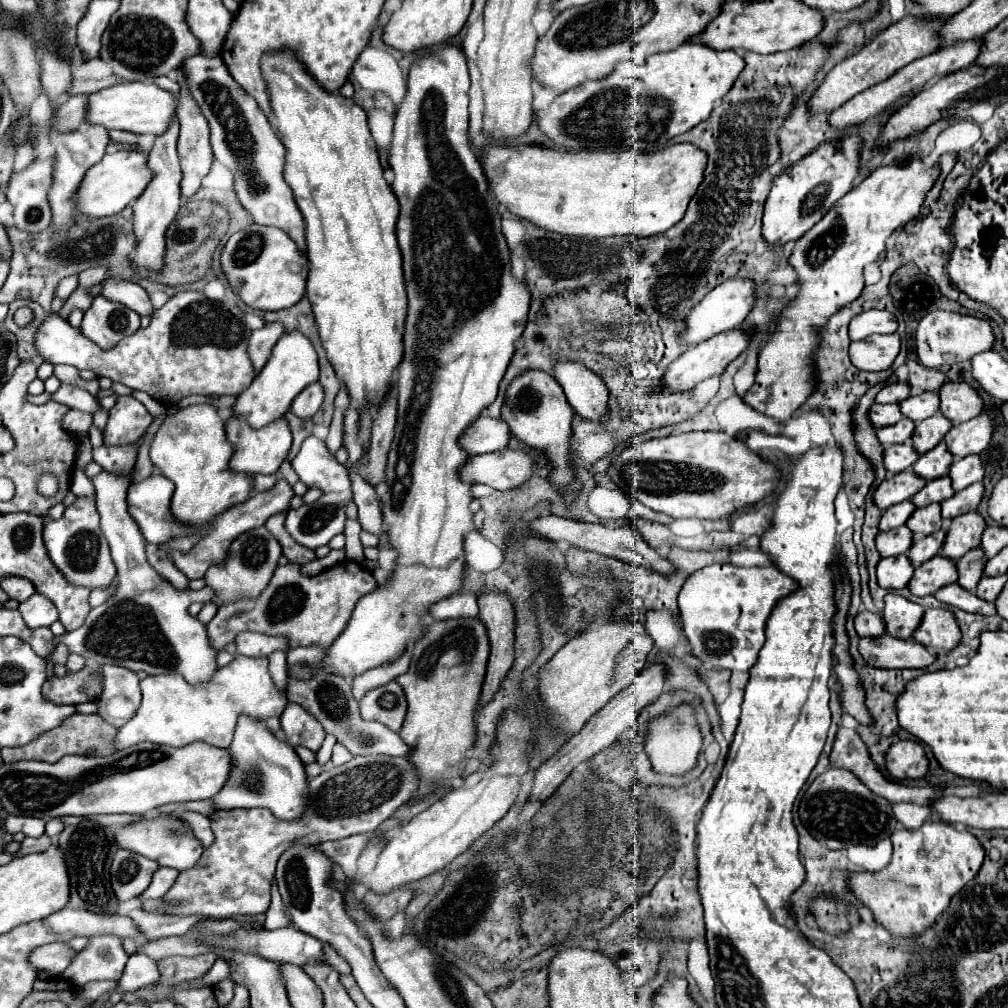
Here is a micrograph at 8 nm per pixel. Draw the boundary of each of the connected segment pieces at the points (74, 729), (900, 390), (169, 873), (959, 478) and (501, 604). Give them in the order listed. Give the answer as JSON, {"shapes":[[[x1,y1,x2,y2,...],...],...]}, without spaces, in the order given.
{"shapes":[[[72,714,68,716,58,728,52,728,52,732,44,732,38,738,34,738,30,744,26,746,18,746,18,748,2,748,2,758,4,762,12,764,16,760,42,760,42,762,58,762,62,756,66,754,86,754,88,750,96,750,98,756,102,754,112,754,112,740,116,738,116,728,108,722,104,722,98,714]],[[902,382,896,384,886,384,878,394,876,394,876,402,878,404,898,404,900,400,910,396,910,388]],[[160,868,156,874,154,874,154,878,152,878,152,884,150,884,150,888,148,890,144,890,140,896,138,896,138,900,140,902,144,902,144,900,156,900,156,898,164,898,164,894,172,888,172,884,176,882,176,878,178,878,178,872,176,870,172,870,172,868]],[[964,456,950,464,948,476,952,480,952,488,958,492,974,482,980,482,984,478,984,468,978,456]],[[500,592,480,594,478,606,480,606,480,620,484,622,484,626,488,630,488,640,490,640,490,660,488,660,488,672,486,672,486,680,482,686,482,700,480,700,480,706,482,706,484,702,492,700,492,696,498,690,500,682,504,680,506,672,510,670,516,652,514,652,514,608,512,608,512,602,508,600,508,596,500,594]]]}

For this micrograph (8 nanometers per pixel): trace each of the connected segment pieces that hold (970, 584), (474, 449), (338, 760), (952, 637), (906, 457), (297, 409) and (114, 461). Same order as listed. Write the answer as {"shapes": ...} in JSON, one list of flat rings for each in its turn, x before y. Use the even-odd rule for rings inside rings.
{"shapes":[[[972,548,970,552,966,552,960,560,956,560,958,584,964,590,974,592,976,584,980,582,982,574,984,574,984,564,986,564,986,556,980,552,980,548]],[[480,416,480,420,476,420,468,432,464,432,464,440,460,440,460,444,464,444,464,448,476,456,508,448,510,438,510,430,502,420]],[[336,744,336,746,334,746,334,752,332,752,332,764,334,764,334,766,340,766,340,764,348,762,350,758,352,758,352,754,350,754,342,744]],[[930,608,924,612,922,622,914,630,912,638,936,652,948,652,960,644,962,632,950,610]],[[904,442,904,444,892,444,892,446,884,448,882,458,884,458,886,472,898,474,898,472,910,468,910,464,916,462,918,454,912,452,912,444,910,442]],[[314,382,310,386,306,386,294,400,292,404,292,412,300,418,310,418,318,412,318,408,324,402,324,388,320,382]],[[140,445,102,446,93,449,93,460,106,471,126,476,134,468]]]}

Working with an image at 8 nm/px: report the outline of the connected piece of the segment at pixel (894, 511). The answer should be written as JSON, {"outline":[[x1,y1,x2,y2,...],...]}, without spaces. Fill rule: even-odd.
{"outline":[[906,500,906,502,900,502,900,504,894,504,890,506,888,510,884,510,882,518,880,518,880,530,886,532,886,530,892,530,892,528,898,528,902,524,906,524,906,520,910,518,910,514,916,510,916,506]]}

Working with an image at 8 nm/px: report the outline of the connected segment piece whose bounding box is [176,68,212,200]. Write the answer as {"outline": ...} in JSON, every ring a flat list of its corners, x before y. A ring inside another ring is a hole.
{"outline":[[176,70,178,74,178,84,180,84,180,96,178,96,178,118,180,118,180,138,178,138,178,156,180,156,180,168,182,168,182,182,180,182,180,194,182,200,192,198,198,188,202,178,210,172,212,166,212,146,210,146,210,128,208,122,204,120,204,114,200,112,198,104,190,98,186,80,182,70]]}

